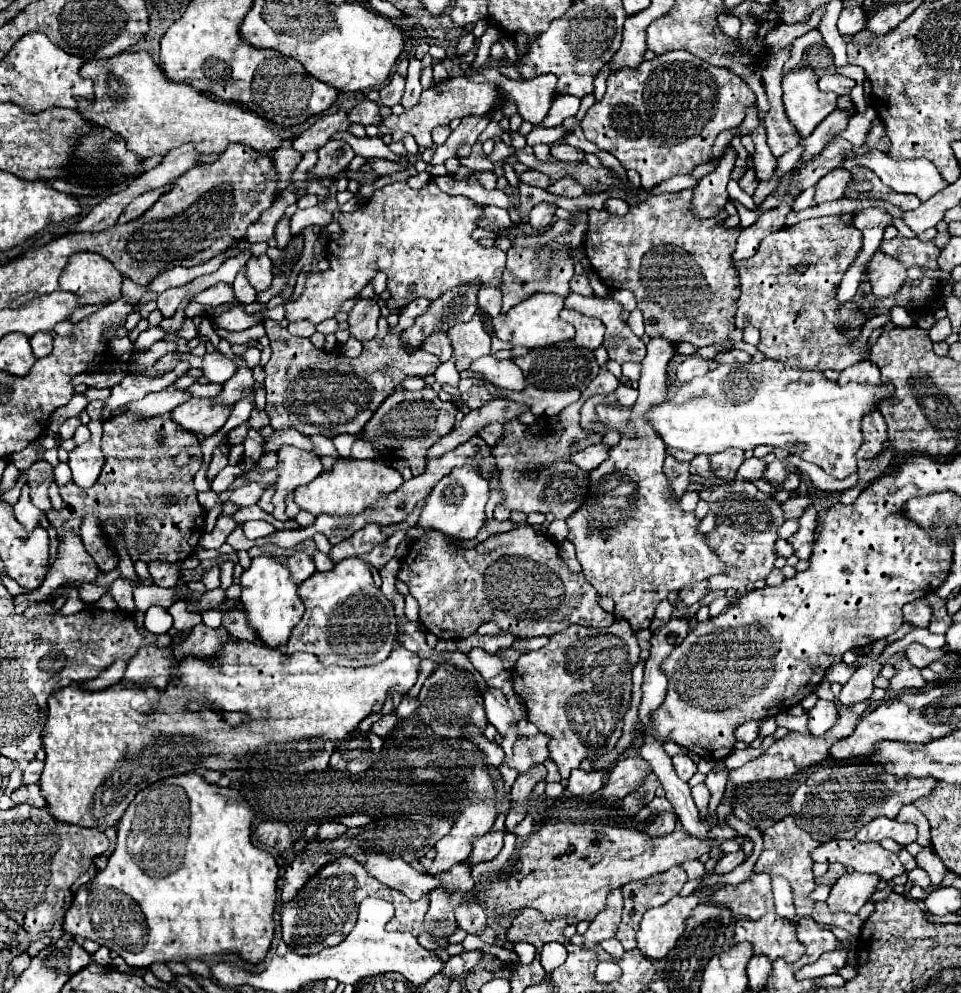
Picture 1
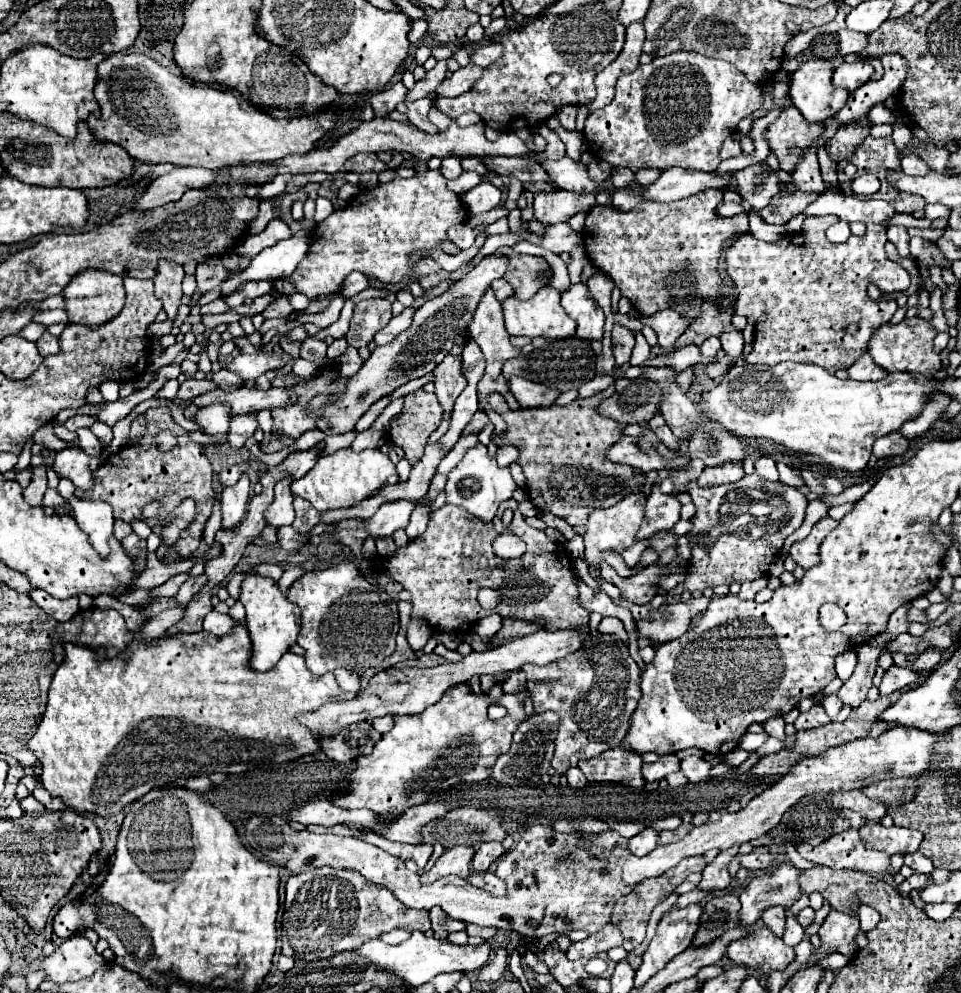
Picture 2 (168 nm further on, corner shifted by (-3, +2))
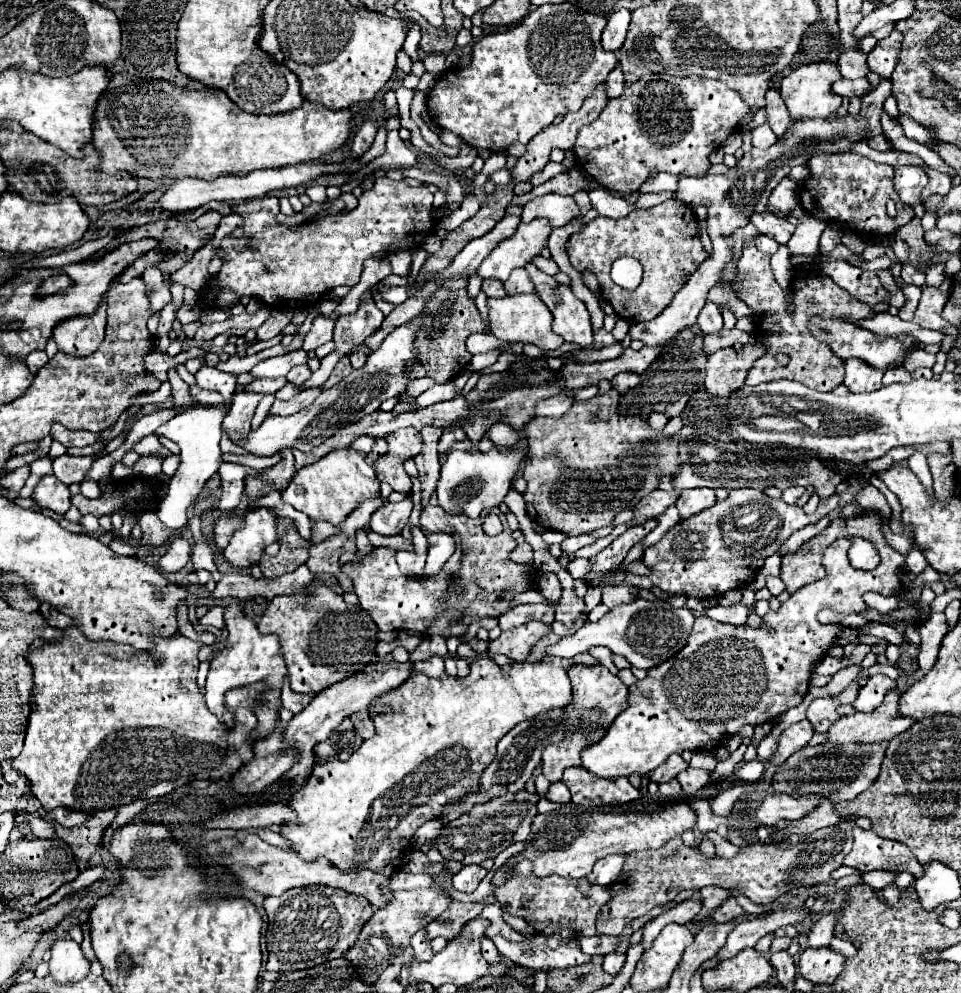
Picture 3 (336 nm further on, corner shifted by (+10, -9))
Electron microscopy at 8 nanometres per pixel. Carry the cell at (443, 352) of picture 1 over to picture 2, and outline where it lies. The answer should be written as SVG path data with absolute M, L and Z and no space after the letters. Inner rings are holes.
M446 355L444 361L434 369L434 393L444 409L444 419L452 417L452 407L458 395L464 391L466 377L460 373L460 361L454 355Z

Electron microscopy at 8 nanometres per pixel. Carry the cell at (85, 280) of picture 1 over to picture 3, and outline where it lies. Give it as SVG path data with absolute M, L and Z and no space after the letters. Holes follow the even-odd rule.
M103 300L95 310L95 314L73 316L59 322L53 328L53 340L57 342L59 350L73 356L93 354L105 336L105 322L107 322L105 310L107 310L107 302Z

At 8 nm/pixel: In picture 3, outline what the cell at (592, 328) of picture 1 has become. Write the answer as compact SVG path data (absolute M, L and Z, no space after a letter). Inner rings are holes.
M529 262L525 270L529 272L537 288L537 296L547 304L553 314L553 332L563 336L565 342L589 348L593 342L593 328L585 304L573 296L569 286L559 286L533 262Z

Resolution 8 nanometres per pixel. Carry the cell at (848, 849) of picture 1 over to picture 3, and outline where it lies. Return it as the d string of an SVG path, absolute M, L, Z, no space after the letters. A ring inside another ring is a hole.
M853 820L839 822L835 826L821 828L807 836L803 844L793 848L777 848L773 844L753 844L743 848L733 860L723 858L705 858L699 848L687 848L681 836L669 840L659 850L641 850L629 854L625 862L623 874L611 884L613 900L601 908L597 916L597 934L599 936L615 936L621 938L617 944L617 952L625 954L629 948L629 936L625 936L625 928L639 916L651 912L655 906L667 904L677 896L677 892L691 888L699 890L705 886L723 886L737 888L755 904L769 904L781 894L803 886L817 886L831 880L831 872L843 864L843 858L849 850L849 838L843 838L843 828L853 828Z

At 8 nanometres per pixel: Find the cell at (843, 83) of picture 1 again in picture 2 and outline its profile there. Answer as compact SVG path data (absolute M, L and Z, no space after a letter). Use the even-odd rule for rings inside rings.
M856 61L856 63L842 63L836 71L834 71L834 85L854 91L858 87L862 87L866 81L870 81L874 73L874 67L868 61Z

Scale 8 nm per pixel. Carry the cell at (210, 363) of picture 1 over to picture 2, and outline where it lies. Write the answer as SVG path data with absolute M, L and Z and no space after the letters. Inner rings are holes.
M256 353L256 355L236 355L232 363L222 363L222 367L228 367L230 371L238 373L244 379L256 379L260 375L264 375L266 371L272 369L280 369L286 367L288 363L292 363L292 357L288 353Z

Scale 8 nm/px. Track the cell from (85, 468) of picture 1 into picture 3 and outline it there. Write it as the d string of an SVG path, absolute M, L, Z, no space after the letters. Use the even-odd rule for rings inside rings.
M49 474L49 476L41 478L41 484L37 484L33 498L35 498L37 506L51 508L57 514L67 512L69 506L71 506L69 486L63 484L55 474Z

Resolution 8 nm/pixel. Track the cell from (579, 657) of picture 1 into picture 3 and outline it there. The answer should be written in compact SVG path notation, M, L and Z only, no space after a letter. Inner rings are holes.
M573 664L567 670L571 684L573 684L573 698L571 702L563 708L565 714L565 738L557 744L549 744L543 750L543 760L541 760L541 770L543 776L549 782L559 782L563 776L563 770L569 766L579 766L581 764L581 750L585 750L589 744L599 742L613 720L627 708L627 686L611 674L605 666L595 664L595 666L585 666L585 664Z

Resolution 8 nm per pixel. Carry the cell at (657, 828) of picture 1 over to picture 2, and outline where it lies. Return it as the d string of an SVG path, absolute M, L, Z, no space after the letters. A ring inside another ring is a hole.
M644 829L636 837L628 839L630 853L634 853L636 857L644 857L646 853L650 853L656 847L656 843L658 843L658 831L654 829Z

